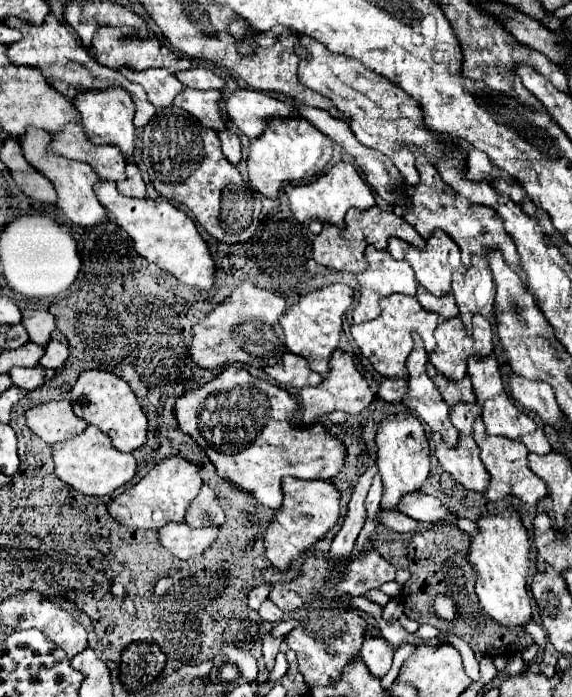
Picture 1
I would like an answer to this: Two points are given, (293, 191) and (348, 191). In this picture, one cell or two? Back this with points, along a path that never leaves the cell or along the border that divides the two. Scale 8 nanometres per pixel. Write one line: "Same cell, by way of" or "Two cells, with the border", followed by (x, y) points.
Same cell, by way of (321, 187)

